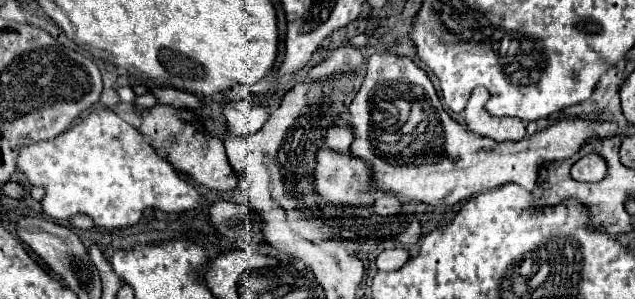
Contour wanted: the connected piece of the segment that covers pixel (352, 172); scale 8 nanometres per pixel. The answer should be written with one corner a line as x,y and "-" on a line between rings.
320,147
316,153
316,167
314,167
314,189
320,197
332,203
346,203
354,207
370,207
372,205
372,191
370,185
372,173
362,159
356,159
348,153
338,153
326,147

